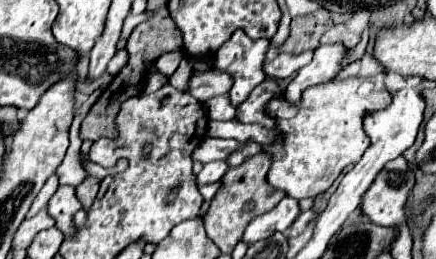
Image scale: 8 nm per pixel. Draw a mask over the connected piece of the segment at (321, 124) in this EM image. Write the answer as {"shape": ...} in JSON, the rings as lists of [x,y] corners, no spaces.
{"shape":[[[385,73],[377,75],[373,81],[349,77],[345,81],[321,83],[303,91],[299,101],[299,113],[291,121],[281,119],[273,129],[267,129],[263,125],[245,125],[235,119],[209,121],[207,135],[235,139],[239,143],[259,143],[263,153],[271,155],[273,159],[267,173],[269,185],[285,191],[293,199],[317,197],[333,185],[333,181],[347,165],[355,165],[369,147],[369,137],[363,131],[365,113],[381,111],[391,101],[383,79]]]}

